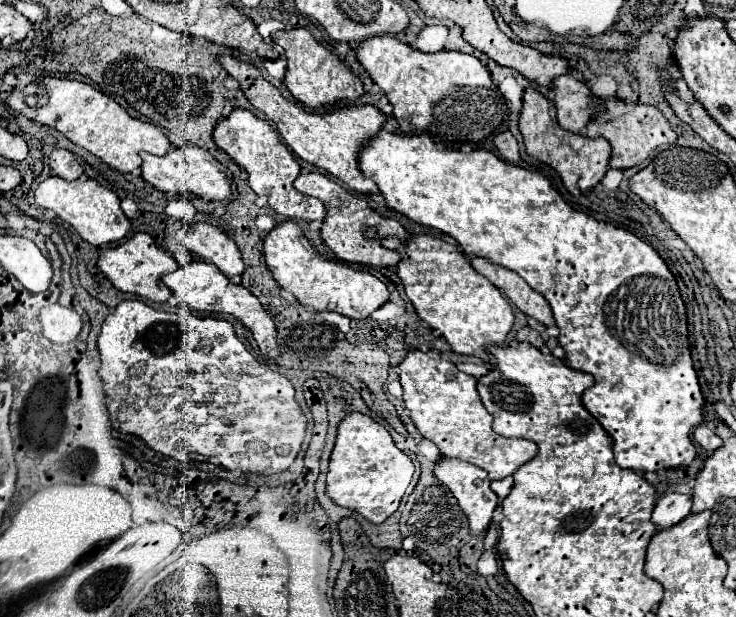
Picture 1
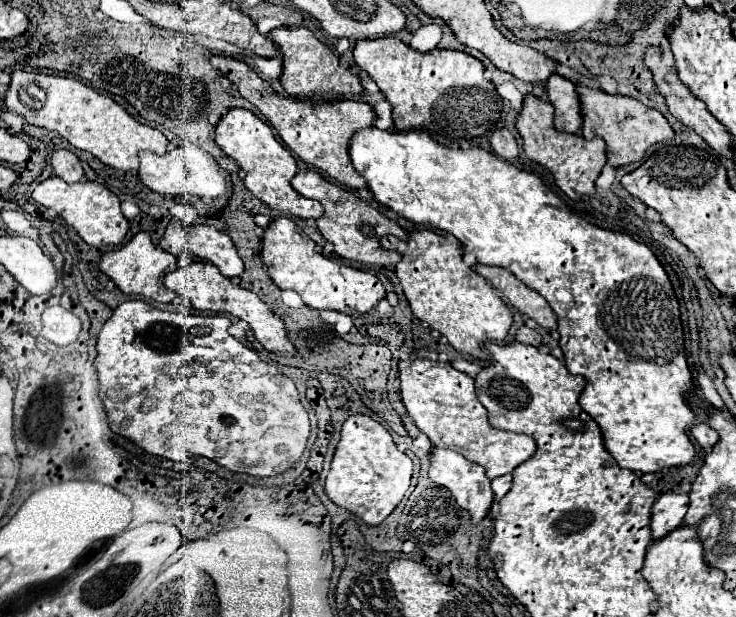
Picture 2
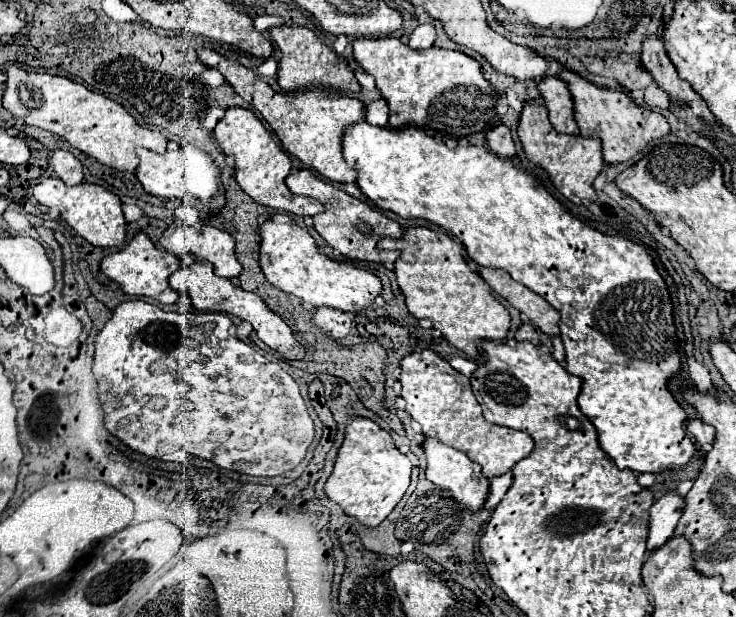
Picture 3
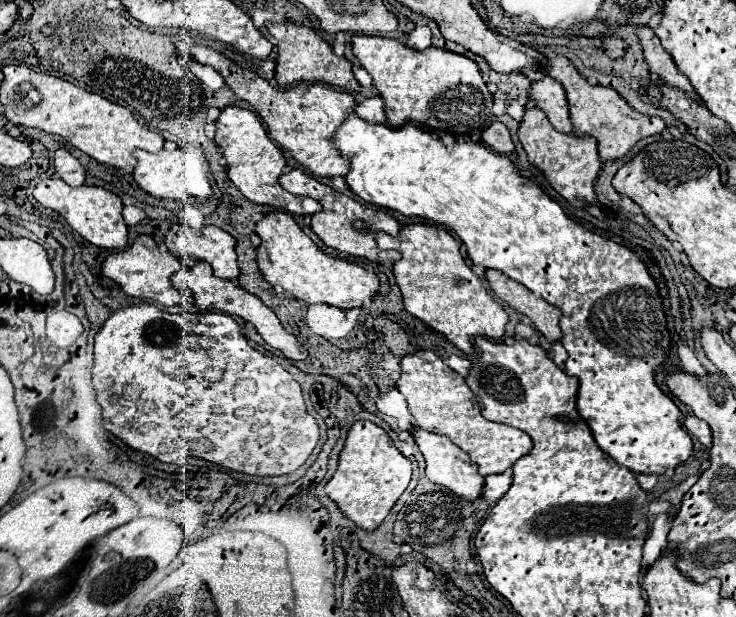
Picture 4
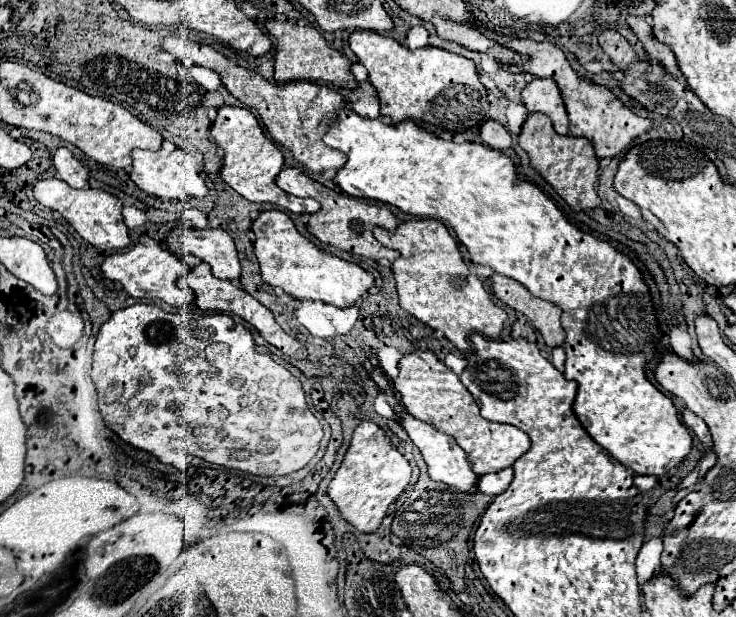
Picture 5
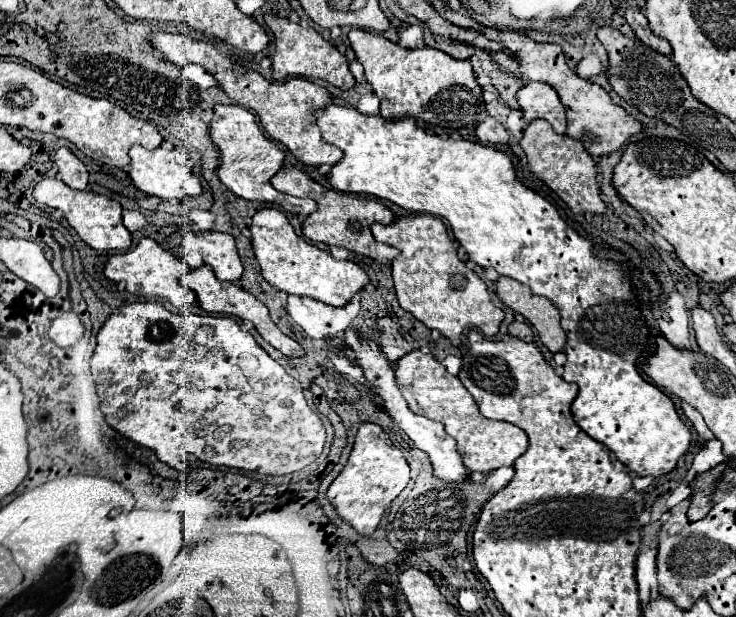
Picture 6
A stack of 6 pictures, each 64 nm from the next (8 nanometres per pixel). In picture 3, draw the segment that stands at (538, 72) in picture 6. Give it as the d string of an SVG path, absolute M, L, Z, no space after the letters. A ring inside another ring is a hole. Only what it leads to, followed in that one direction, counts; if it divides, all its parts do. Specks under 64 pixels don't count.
M564 70L560 78L568 82L570 92L574 96L574 114L580 128L580 136L584 138L598 136L602 140L602 152L604 152L606 164L628 162L630 158L640 154L648 146L648 142L670 134L670 124L660 112L638 106L628 94L618 90L598 88L570 70Z

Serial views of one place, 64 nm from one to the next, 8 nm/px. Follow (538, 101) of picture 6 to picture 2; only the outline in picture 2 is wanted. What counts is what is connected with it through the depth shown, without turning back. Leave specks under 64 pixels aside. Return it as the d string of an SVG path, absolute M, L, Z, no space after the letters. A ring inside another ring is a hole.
M554 74L546 82L546 92L550 96L550 102L554 104L554 126L558 130L566 132L580 132L582 128L582 104L576 90L576 84L560 74Z

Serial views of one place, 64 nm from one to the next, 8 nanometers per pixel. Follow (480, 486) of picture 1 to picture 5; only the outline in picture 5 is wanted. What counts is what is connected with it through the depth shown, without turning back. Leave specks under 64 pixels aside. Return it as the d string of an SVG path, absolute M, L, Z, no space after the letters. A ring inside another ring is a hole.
M404 414L404 418L400 418L400 420L402 420L402 426L408 432L410 440L420 448L420 452L422 452L426 464L428 464L428 476L432 480L442 482L442 484L446 484L446 486L450 486L458 492L472 492L476 488L478 474L472 470L470 460L466 460L466 452L462 452L462 448L454 442L452 436L438 432L434 426L420 422L410 414Z

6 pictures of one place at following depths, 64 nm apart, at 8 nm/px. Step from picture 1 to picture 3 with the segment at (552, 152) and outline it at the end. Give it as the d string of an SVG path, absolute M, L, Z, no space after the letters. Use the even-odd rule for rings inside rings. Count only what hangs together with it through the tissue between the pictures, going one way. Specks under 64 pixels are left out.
M528 100L524 104L524 110L522 110L520 122L518 122L518 136L520 136L522 148L526 152L526 158L530 162L542 166L550 174L552 184L570 202L580 204L584 198L586 200L596 198L592 182L604 168L602 142L598 138L582 138L580 134L558 134L548 120L548 108L534 100Z

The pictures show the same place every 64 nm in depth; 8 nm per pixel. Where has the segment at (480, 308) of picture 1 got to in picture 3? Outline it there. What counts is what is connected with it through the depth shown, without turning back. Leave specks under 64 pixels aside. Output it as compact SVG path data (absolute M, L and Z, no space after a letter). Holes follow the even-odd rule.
M416 226L406 230L404 238L394 240L394 238L382 238L380 240L380 248L396 248L402 252L402 256L394 262L394 274L398 280L400 290L406 296L406 306L410 310L412 316L416 316L418 320L426 318L432 322L432 326L436 330L440 330L444 334L444 338L456 346L458 350L462 350L464 354L468 354L470 358L478 358L478 344L482 340L502 340L508 334L510 328L510 314L504 308L504 304L490 292L488 284L468 268L466 260L464 260L464 250L462 244L456 244L448 234L440 232L440 230L430 230L424 226Z

